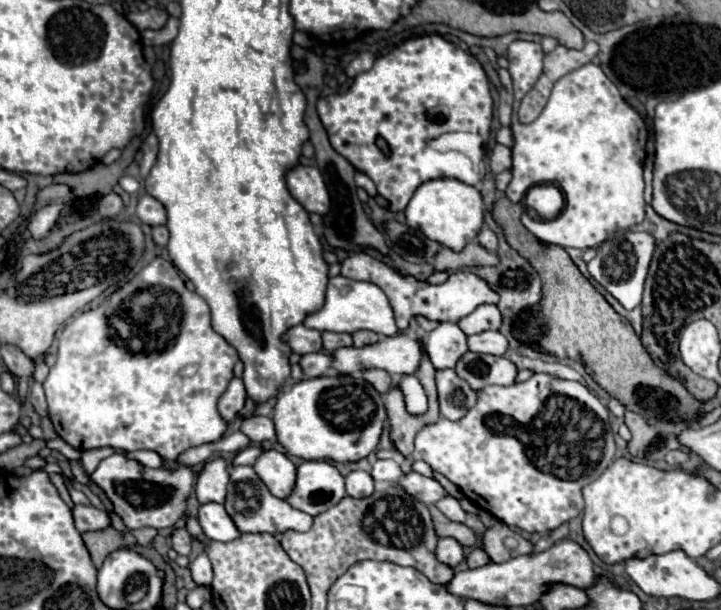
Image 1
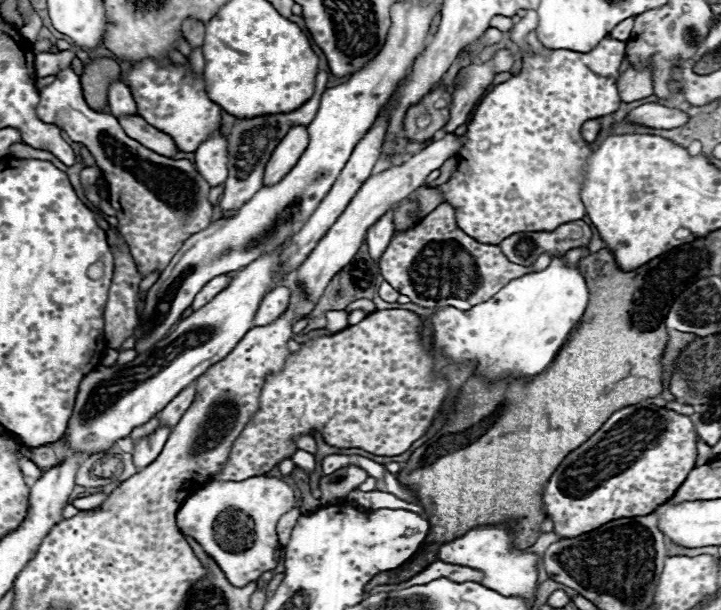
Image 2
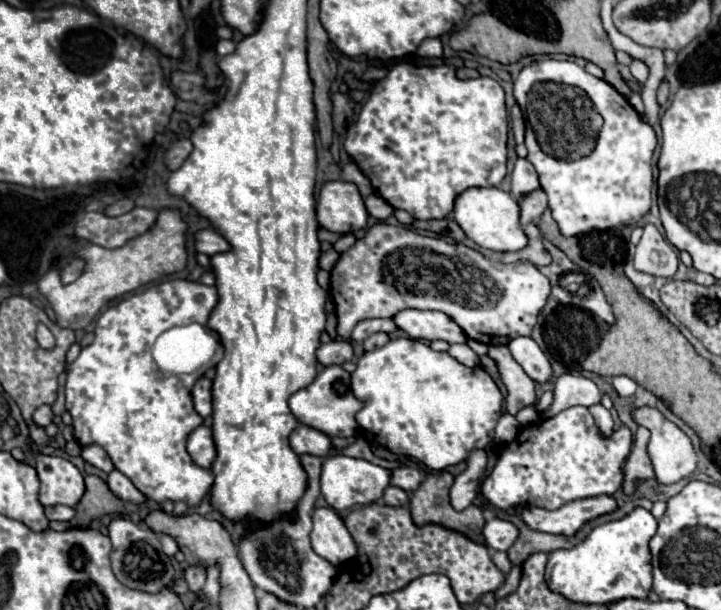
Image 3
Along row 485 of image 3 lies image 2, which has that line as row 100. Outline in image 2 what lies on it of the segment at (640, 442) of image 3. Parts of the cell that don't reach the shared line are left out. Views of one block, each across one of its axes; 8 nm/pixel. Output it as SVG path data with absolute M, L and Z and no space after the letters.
M628 68L618 78L618 92L622 102L634 102L652 96L652 72L648 68L634 70Z

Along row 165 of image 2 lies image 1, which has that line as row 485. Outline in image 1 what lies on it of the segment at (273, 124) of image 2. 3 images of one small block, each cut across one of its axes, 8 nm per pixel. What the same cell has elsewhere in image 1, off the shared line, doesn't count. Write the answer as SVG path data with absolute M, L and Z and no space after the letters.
M232 466L230 468L230 484L228 484L224 508L242 534L262 534L262 532L284 534L286 530L308 532L312 526L312 518L308 514L292 508L280 498L274 498L252 466Z

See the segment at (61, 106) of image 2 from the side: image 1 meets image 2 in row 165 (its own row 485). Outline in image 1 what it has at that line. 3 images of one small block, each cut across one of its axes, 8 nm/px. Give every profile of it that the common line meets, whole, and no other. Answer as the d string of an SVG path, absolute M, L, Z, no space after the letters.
M114 452L110 458L102 460L92 472L92 482L98 484L104 494L114 504L114 512L122 518L128 530L152 526L152 528L172 528L186 512L186 498L194 486L194 472L190 468L142 468L134 460L126 460L124 454Z

